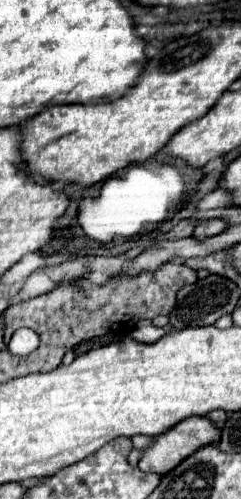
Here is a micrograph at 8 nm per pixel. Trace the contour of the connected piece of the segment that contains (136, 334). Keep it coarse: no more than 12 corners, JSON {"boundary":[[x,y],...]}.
{"boundary":[[140,321],[132,337],[140,343],[154,343],[164,333],[164,327],[152,321]]}

